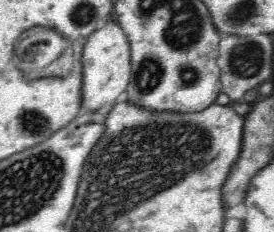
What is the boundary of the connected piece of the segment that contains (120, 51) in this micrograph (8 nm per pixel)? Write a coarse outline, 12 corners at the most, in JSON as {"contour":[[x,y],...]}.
{"contour":[[109,18],[83,47],[82,110],[121,99],[131,45]]}

